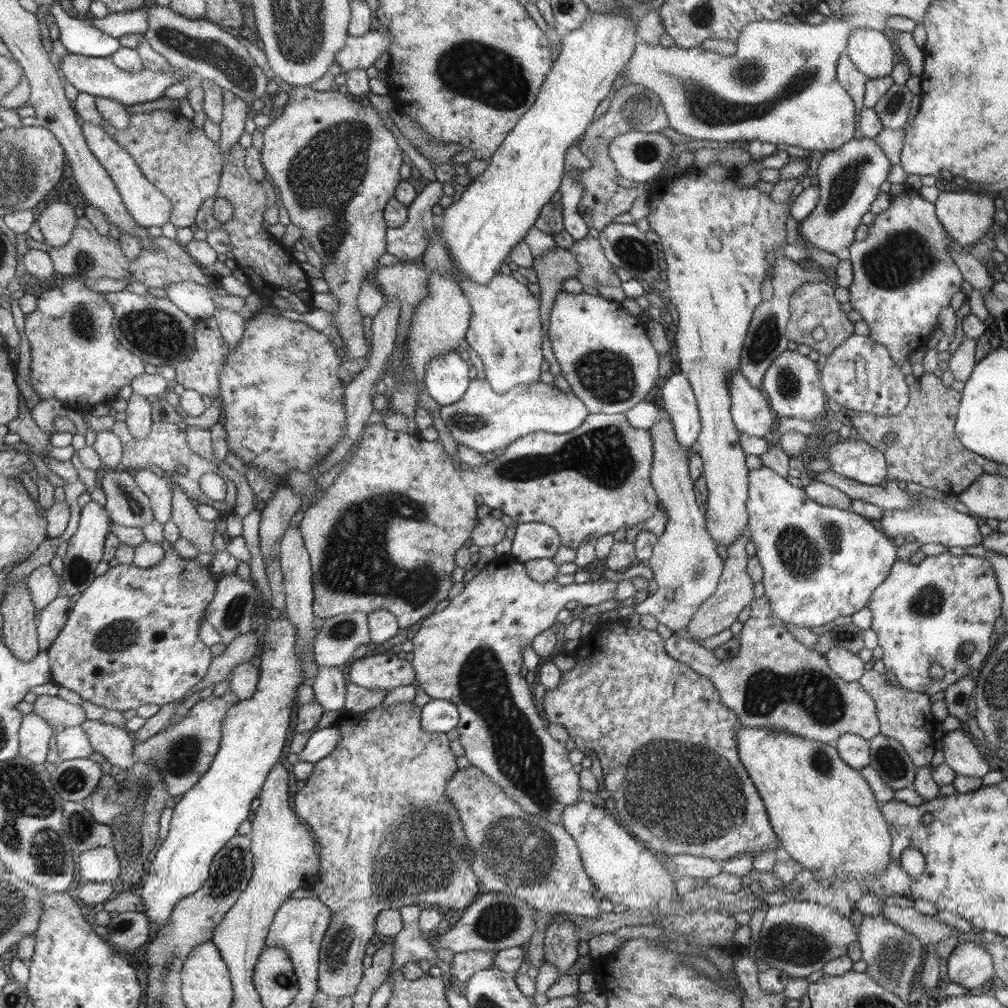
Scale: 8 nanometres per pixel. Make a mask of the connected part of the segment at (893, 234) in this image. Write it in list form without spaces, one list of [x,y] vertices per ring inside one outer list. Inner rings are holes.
[[[906,187],[898,195],[892,196],[887,210],[876,215],[874,223],[869,226],[866,240],[856,240],[849,247],[854,280],[848,288],[850,304],[868,325],[869,337],[888,349],[898,368],[902,368],[909,356],[924,342],[929,342],[932,332],[937,329],[940,310],[950,305],[950,298],[960,290],[962,274],[954,256],[950,256],[946,248],[949,240],[951,237],[947,229],[938,214],[934,214],[934,203],[922,200],[918,190]]]

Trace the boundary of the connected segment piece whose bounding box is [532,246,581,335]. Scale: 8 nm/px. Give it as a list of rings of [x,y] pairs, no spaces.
[[[559,246],[554,251],[548,251],[546,255],[533,259],[534,270],[541,289],[542,304],[542,328],[547,335],[549,316],[558,293],[563,288],[563,283],[581,271],[581,264],[570,252],[570,249],[563,249]]]

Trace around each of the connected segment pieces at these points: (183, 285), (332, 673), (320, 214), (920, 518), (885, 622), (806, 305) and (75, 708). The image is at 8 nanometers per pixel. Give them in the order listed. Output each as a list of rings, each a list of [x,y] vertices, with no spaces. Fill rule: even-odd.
[[[190,280],[168,284],[164,291],[168,299],[195,321],[212,317],[217,307],[212,300],[215,290],[206,289]]]
[[[319,666],[318,676],[313,682],[313,690],[316,700],[326,712],[343,708],[346,689],[346,678],[340,666]]]
[[[310,85],[290,91],[282,114],[262,130],[261,164],[272,182],[271,187],[278,188],[282,206],[288,211],[291,223],[301,228],[303,236],[318,253],[323,266],[320,268],[324,274],[322,279],[328,284],[329,293],[341,302],[340,309],[336,313],[330,313],[334,315],[330,327],[338,326],[336,336],[348,361],[364,358],[368,346],[360,324],[362,312],[359,312],[358,296],[369,278],[368,274],[378,266],[376,260],[387,252],[384,211],[395,196],[401,179],[402,152],[396,144],[396,138],[384,126],[371,103],[362,107],[359,99],[348,94],[333,91],[332,88],[316,91]]]
[[[914,494],[914,497],[922,499],[922,502],[918,502],[916,506],[912,506],[908,510],[884,509],[884,516],[878,523],[887,536],[893,539],[898,538],[898,536],[913,536],[922,545],[935,543],[948,548],[962,547],[966,549],[976,547],[980,545],[980,542],[983,542],[982,534],[978,532],[978,524],[974,518],[970,518],[970,515],[960,514],[960,512],[952,510],[950,505],[938,502],[938,499],[930,499],[924,494]]]
[[[949,552],[926,557],[920,564],[914,566],[910,562],[896,561],[891,574],[884,580],[882,586],[876,588],[867,607],[873,612],[874,618],[871,629],[878,636],[878,644],[883,650],[883,662],[886,668],[896,676],[901,686],[912,692],[927,693],[928,696],[945,690],[958,682],[969,672],[980,670],[984,660],[988,658],[992,646],[992,628],[1003,608],[1001,590],[998,590],[998,577],[992,564],[983,557],[953,556]],[[964,642],[972,642],[975,649],[967,661],[958,658],[960,646]],[[940,664],[944,667],[945,677],[936,681],[930,677],[930,666]]]
[[[820,282],[804,284],[800,286],[795,295],[791,297],[790,314],[785,332],[786,338],[798,344],[808,344],[810,348],[816,350],[820,355],[832,354],[836,347],[839,347],[847,338],[854,334],[854,323],[848,319],[848,315],[840,309],[840,305],[834,297],[835,287],[831,284]],[[822,326],[825,330],[823,340],[816,341],[812,337],[812,330]]]
[[[50,695],[42,696],[36,704],[40,711],[57,730],[83,725],[88,720],[88,714],[82,705],[72,704]]]

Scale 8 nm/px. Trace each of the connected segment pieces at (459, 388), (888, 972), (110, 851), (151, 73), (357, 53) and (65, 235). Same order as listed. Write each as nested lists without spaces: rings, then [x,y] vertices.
[[[456,351],[434,356],[426,368],[424,385],[428,394],[441,407],[458,403],[467,392],[466,386],[470,382],[468,370],[470,366]]]
[[[865,916],[858,927],[858,942],[860,943],[863,960],[868,965],[865,971],[868,976],[879,982],[888,992],[895,993],[908,1004],[910,990],[914,986],[914,976],[922,966],[922,943],[916,935],[909,933],[900,925],[892,924],[887,917]]]
[[[114,845],[87,850],[80,855],[81,874],[85,882],[120,882],[123,864]]]
[[[72,53],[61,60],[61,69],[67,82],[74,85],[80,93],[116,99],[128,106],[156,100],[164,96],[167,88],[178,82],[187,84],[187,81],[191,83],[196,80],[193,75],[189,76],[189,72],[174,69],[172,66],[168,73],[158,73],[156,70],[144,68],[142,72],[135,74],[120,68],[111,57],[94,58]]]
[[[378,24],[373,31],[369,31],[364,36],[351,36],[347,46],[339,52],[337,60],[342,69],[342,73],[350,70],[363,69],[374,66],[376,59],[391,47],[392,37],[388,31]]]
[[[50,203],[39,217],[39,224],[45,241],[42,246],[50,251],[66,246],[72,239],[80,216],[69,203]]]

